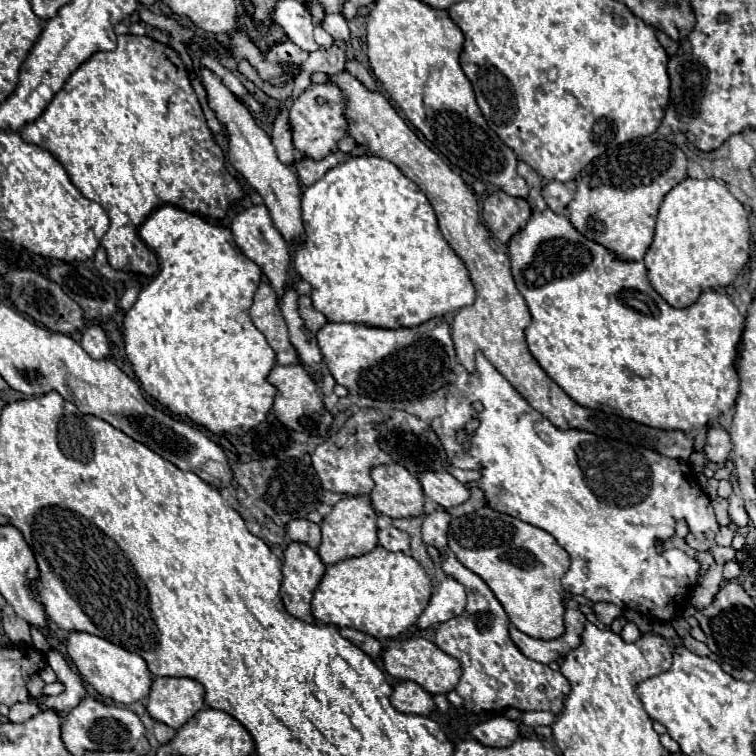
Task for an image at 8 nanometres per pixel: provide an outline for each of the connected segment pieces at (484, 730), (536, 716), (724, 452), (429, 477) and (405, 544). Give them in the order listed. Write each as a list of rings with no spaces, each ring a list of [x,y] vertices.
[[[495,716],[487,722],[481,722],[473,728],[471,736],[481,742],[483,746],[491,746],[491,748],[505,748],[505,746],[511,746],[517,736],[519,736],[519,730],[517,730],[517,724],[513,720],[507,720],[505,716]]]
[[[525,712],[525,714],[521,714],[521,722],[531,728],[551,726],[555,722],[555,716],[551,712]]]
[[[709,428],[707,430],[705,456],[707,456],[709,462],[715,462],[715,464],[723,466],[731,448],[733,448],[733,444],[731,444],[731,438],[729,438],[727,430],[723,430],[723,428]]]
[[[425,470],[425,472],[421,472],[419,482],[421,482],[425,496],[435,500],[443,508],[459,506],[465,500],[469,500],[469,496],[471,496],[471,492],[457,478],[453,478],[449,472]]]
[[[385,528],[377,532],[379,544],[391,552],[409,552],[409,536],[397,528]]]

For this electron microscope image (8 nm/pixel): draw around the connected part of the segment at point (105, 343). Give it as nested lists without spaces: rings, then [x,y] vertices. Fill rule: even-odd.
[[[89,324],[81,334],[81,348],[91,350],[95,360],[101,360],[109,354],[109,340],[99,324]]]

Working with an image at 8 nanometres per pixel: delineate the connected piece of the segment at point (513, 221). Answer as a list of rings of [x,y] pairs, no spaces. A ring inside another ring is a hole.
[[[495,192],[485,198],[481,214],[493,238],[507,244],[509,238],[527,224],[531,208],[523,198],[507,196],[505,192]]]

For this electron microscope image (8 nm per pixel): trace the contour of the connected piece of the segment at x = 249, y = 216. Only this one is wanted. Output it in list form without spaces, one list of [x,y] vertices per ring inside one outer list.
[[[265,204],[251,206],[251,208],[243,210],[241,214],[237,214],[233,224],[231,224],[231,232],[233,232],[235,244],[241,248],[241,252],[249,260],[253,260],[257,266],[261,266],[261,270],[267,276],[271,288],[281,298],[281,294],[285,294],[285,286],[287,286],[287,268],[289,268],[291,252],[289,252],[289,244],[285,242],[281,232],[275,228],[275,224],[273,224],[273,220],[269,216],[267,206]]]

